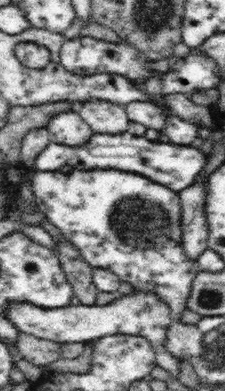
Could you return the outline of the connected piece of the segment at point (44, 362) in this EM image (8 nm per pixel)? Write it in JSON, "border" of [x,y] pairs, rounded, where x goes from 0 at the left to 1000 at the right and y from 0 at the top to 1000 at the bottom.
{"border":[[[102,849],[80,852],[71,862],[76,903],[116,923],[156,936],[209,936],[267,918],[267,875],[236,875],[218,867],[178,867],[147,857]]]}

